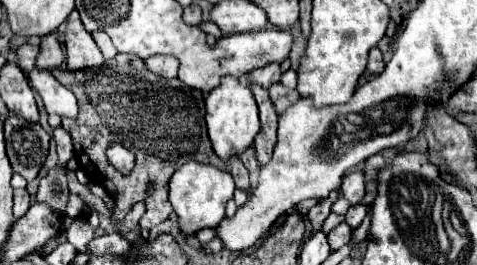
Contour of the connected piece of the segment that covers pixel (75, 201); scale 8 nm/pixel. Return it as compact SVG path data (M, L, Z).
M70 193L65 215L72 218L79 216L84 205L84 201L78 195Z

